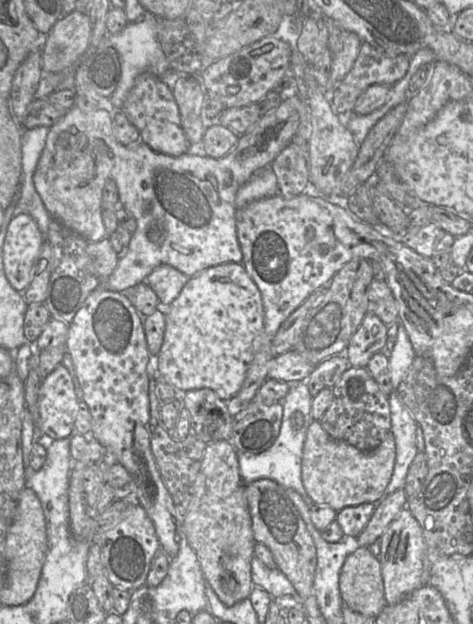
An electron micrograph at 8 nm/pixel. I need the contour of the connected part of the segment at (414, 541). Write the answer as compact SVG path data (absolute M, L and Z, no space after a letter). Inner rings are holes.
M403 508L380 538L378 557L387 605L395 605L418 588L429 584L431 563L421 527L408 508Z

